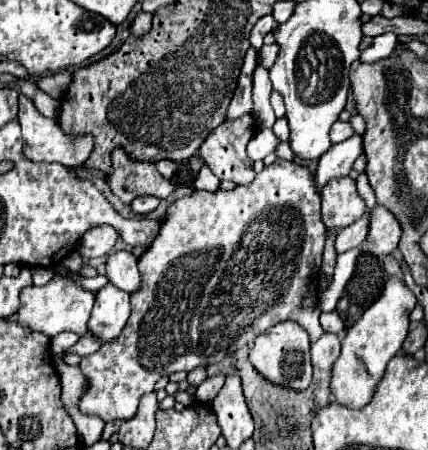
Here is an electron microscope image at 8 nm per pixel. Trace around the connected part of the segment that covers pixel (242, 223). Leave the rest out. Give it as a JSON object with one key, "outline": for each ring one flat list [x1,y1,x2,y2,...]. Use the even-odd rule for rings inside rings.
{"outline":[[276,159,272,165,266,165,256,175,256,179,250,185,246,185,246,187,234,187,230,191,218,189,214,193,210,193,210,191,192,191,190,195,174,201,166,209,166,217,164,217,164,221,160,225,158,237,144,251,144,255,138,259,138,271,140,271,142,283,140,283,138,291,130,293,132,315,130,315,126,327,122,329,122,333,114,341,102,345,98,353,82,357,80,369,82,369,82,373,88,379,88,393,80,399,80,411,88,413,88,415,98,415,104,421,114,421,114,419,126,421,126,419,132,419,132,415,136,415,136,411,138,411,140,397,146,395,148,391,154,391,156,381,160,377,168,375,168,371,174,371,178,355,180,355,180,367,178,367,180,371,192,371,198,365,206,367,206,365,222,361,226,355,234,353,236,349,240,349,244,345,250,345,254,341,254,337,262,335,268,327,272,327,272,325,276,325,280,321,286,321,286,319,292,319,292,321,300,323,302,327,306,327,312,343,316,339,320,339,320,335,324,333,324,329,320,331,320,321,318,321,320,307,318,305,302,307,302,299,304,299,304,293,308,291,308,285,312,283,312,279,320,271,324,239,326,239,326,227,324,227,324,223,320,219,320,195,318,195,318,189,316,189,316,181,314,181,312,171,306,165,300,165,300,163,290,163,290,161,284,161,284,159]]}

